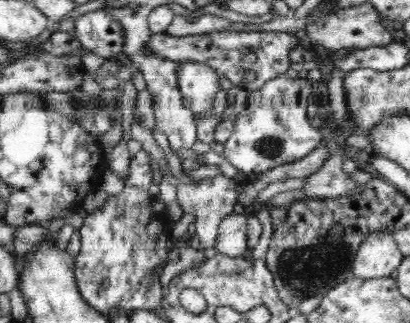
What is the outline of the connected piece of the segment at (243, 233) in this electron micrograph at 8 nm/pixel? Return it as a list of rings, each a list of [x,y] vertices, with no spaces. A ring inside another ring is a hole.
[[[230,214],[218,228],[218,236],[212,252],[219,252],[230,257],[241,257],[248,249],[247,231],[249,218],[245,214]]]

